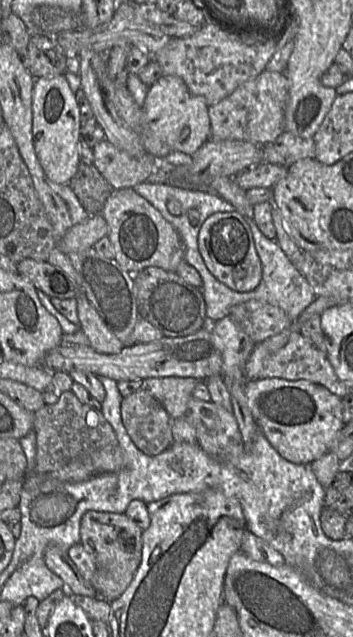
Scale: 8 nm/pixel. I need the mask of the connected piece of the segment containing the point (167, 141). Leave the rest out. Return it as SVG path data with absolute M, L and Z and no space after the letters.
M162 75L152 84L141 111L144 135L151 135L160 140L171 152L178 151L192 156L209 140L211 127L206 99L193 95L178 76Z

